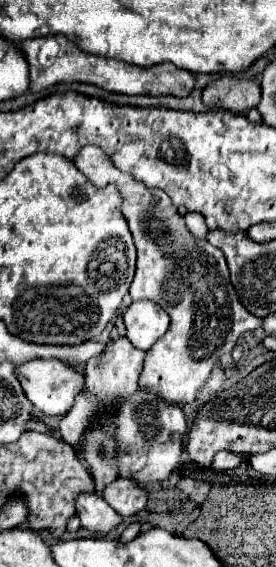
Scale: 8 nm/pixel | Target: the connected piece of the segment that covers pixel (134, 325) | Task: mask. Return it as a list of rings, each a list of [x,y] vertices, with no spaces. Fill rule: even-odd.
[[[150,300],[132,302],[124,310],[124,326],[126,338],[142,350],[148,350],[158,338],[162,338],[168,330],[170,316]]]

